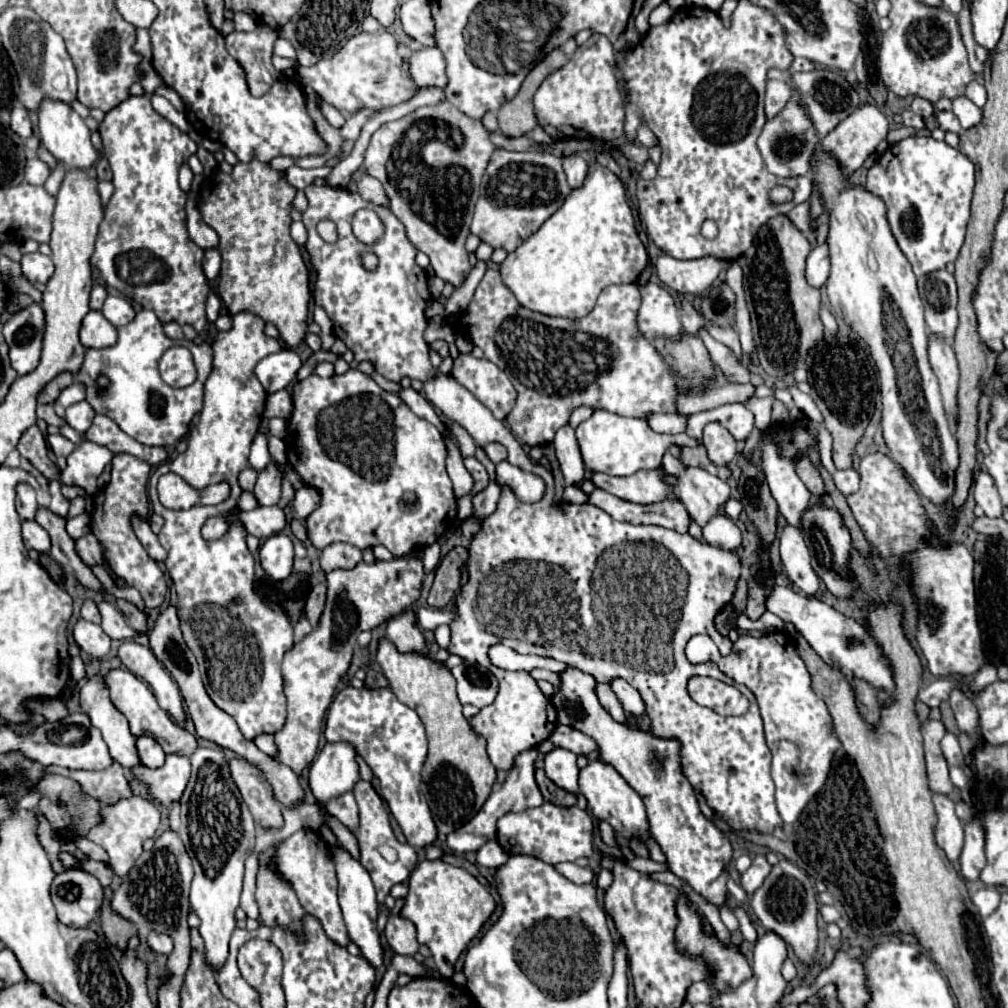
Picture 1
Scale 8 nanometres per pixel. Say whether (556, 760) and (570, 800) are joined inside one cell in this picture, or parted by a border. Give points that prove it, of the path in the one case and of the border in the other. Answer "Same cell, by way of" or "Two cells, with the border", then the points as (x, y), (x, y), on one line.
Two cells, with the border (543, 769), (546, 776), (556, 786), (566, 790), (566, 792), (577, 795)

